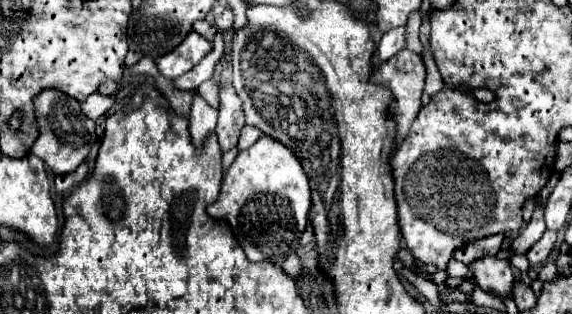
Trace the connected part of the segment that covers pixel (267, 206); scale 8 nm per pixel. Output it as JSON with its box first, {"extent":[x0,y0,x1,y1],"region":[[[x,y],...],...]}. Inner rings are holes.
{"extent":[208,135,310,263],"region":[[[262,135],[252,147],[238,153],[222,179],[218,199],[208,205],[214,219],[224,219],[250,261],[282,263],[300,245],[310,213],[308,177],[294,153],[272,137]]]}

